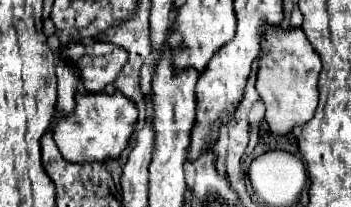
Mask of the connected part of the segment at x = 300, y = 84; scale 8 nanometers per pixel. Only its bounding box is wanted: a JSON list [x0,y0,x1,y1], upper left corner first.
[257,28,321,136]

